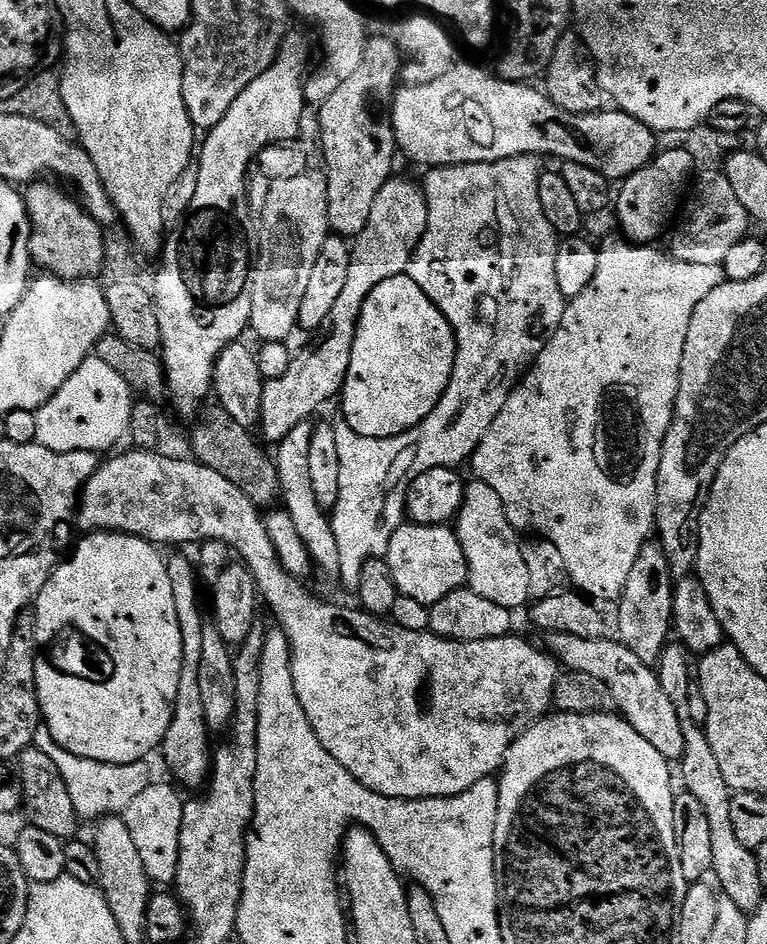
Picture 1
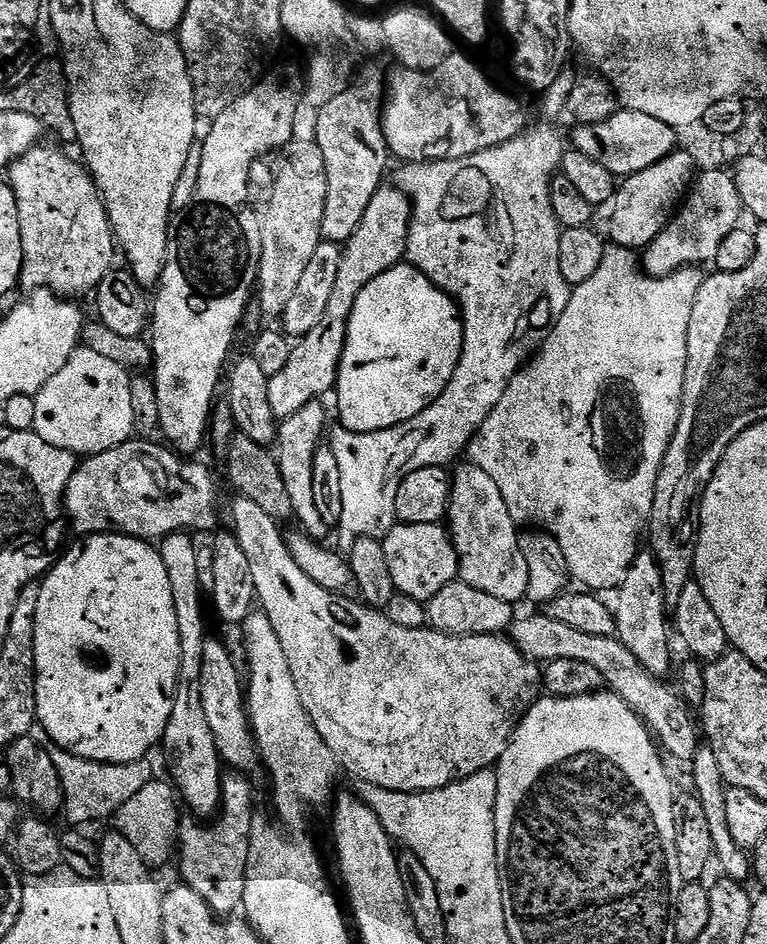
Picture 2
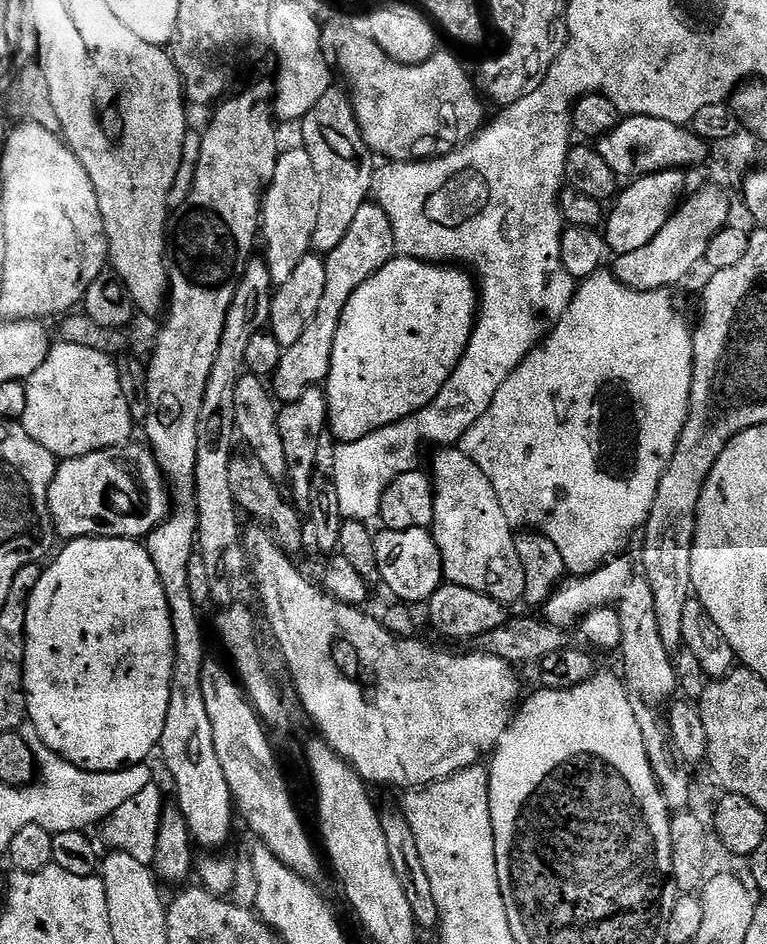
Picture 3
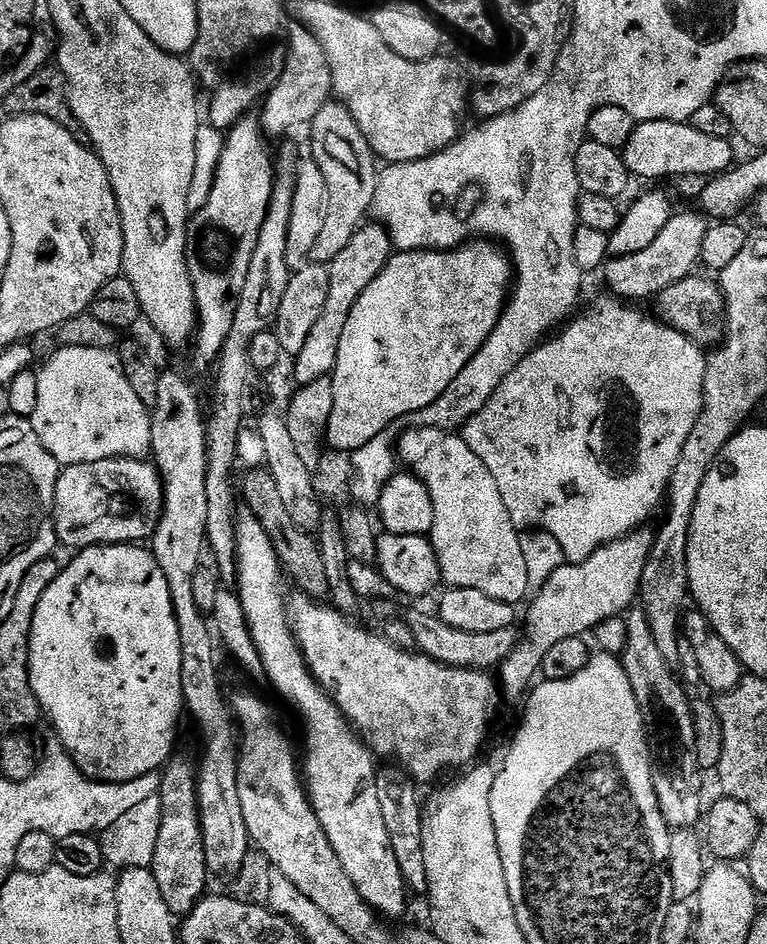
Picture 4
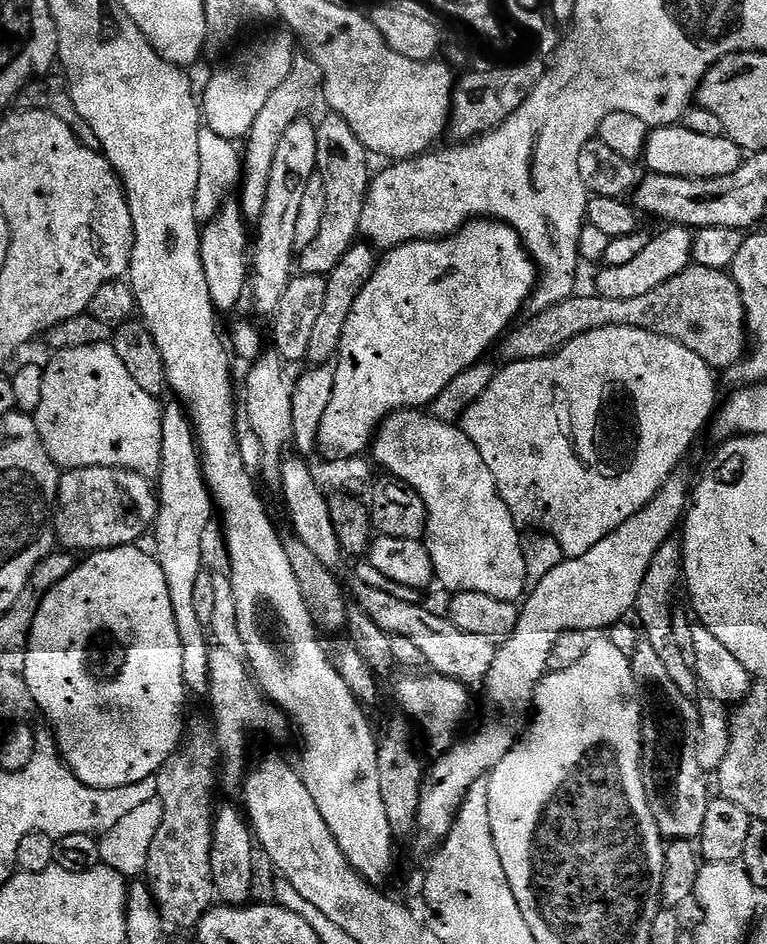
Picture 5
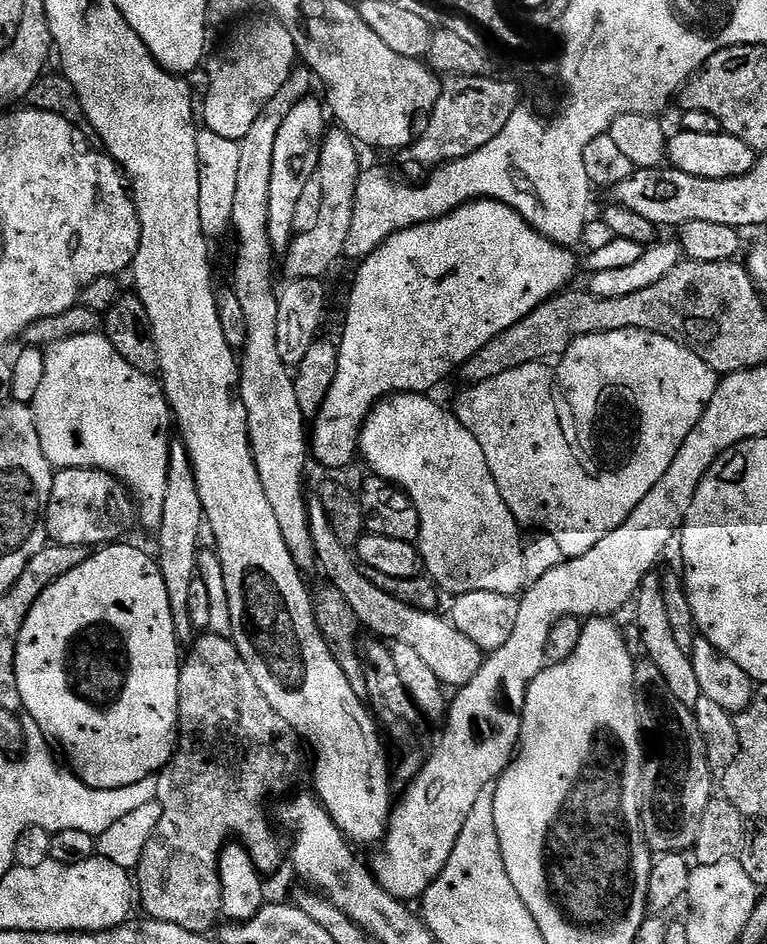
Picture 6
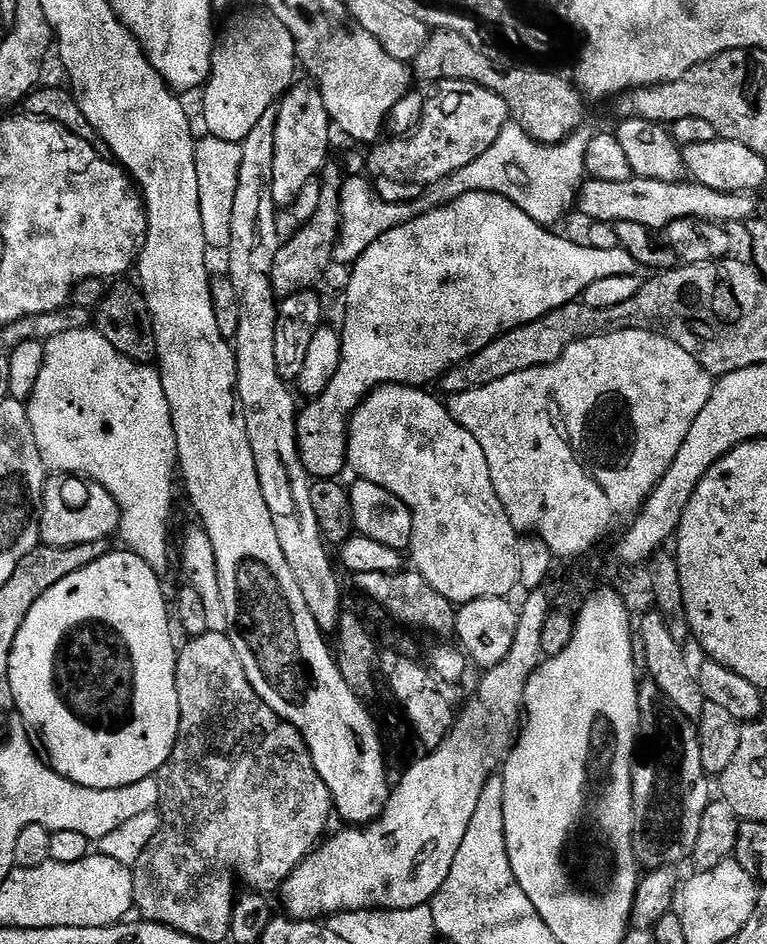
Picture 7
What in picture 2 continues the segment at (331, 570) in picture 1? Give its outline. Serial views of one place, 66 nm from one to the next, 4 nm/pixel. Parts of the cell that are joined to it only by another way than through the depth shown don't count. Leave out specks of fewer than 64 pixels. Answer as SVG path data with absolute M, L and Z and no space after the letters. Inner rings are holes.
M312 400L306 406L302 406L298 414L292 414L290 418L279 421L278 437L274 445L274 455L279 461L282 479L293 502L294 520L300 523L297 525L313 540L318 541L323 541L324 535L329 535L330 532L326 522L322 522L322 517L318 515L314 503L314 454L320 449L329 427L328 412L322 405L320 400Z

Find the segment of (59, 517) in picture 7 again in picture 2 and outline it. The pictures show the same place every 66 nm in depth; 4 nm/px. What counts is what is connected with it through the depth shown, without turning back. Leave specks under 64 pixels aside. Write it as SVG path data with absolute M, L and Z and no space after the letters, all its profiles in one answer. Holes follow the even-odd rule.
M133 438L96 456L87 457L77 467L64 492L64 511L70 528L80 532L81 537L119 534L149 542L160 542L165 536L185 530L192 534L217 531L216 503L220 500L220 492L216 489L211 470L204 464L185 462L171 447L152 442L148 438Z

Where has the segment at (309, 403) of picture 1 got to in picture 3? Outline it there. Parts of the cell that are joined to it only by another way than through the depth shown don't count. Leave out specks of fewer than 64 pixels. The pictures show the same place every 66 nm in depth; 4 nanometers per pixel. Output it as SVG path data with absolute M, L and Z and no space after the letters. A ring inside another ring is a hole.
M369 202L358 210L358 218L350 226L343 242L333 252L327 253L328 278L326 280L326 298L320 307L316 320L302 334L296 344L285 351L274 377L274 392L281 401L293 402L311 390L323 385L332 373L332 356L335 354L337 337L344 315L344 308L350 298L360 289L374 273L382 270L397 255L394 226L387 210L379 203Z

